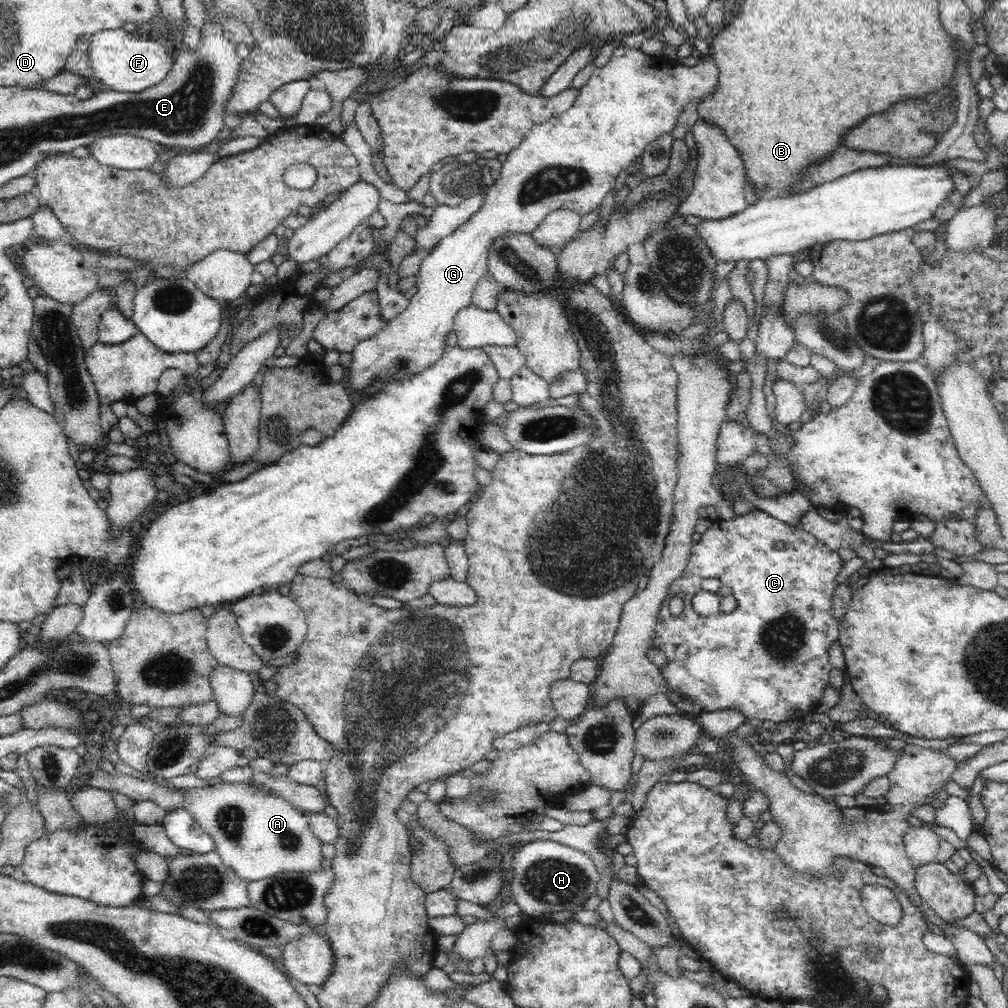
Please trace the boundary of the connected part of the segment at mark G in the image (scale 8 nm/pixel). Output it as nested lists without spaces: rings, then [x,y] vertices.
[[[615,47],[613,57],[609,60],[606,66],[594,69],[594,74],[591,74],[590,80],[580,89],[580,93],[570,110],[559,115],[558,118],[552,118],[551,120],[548,120],[548,122],[532,127],[530,133],[528,133],[526,138],[522,140],[522,144],[520,144],[516,150],[512,150],[508,155],[503,157],[504,165],[500,169],[500,180],[496,180],[494,186],[489,187],[486,199],[483,200],[482,206],[479,207],[479,209],[472,214],[465,223],[462,223],[451,235],[442,238],[442,240],[438,242],[438,246],[435,246],[434,250],[431,250],[431,253],[422,260],[422,266],[419,267],[419,271],[416,274],[418,294],[416,294],[412,300],[409,300],[410,306],[407,306],[407,308],[400,313],[400,316],[387,322],[387,325],[383,327],[381,331],[378,331],[375,335],[371,335],[369,339],[363,339],[362,342],[359,342],[353,348],[353,351],[351,352],[352,366],[350,366],[350,374],[348,374],[348,376],[350,376],[350,378],[348,378],[348,386],[352,386],[352,390],[362,390],[362,388],[366,388],[368,384],[374,382],[374,376],[380,376],[380,380],[382,380],[382,382],[387,382],[387,384],[389,381],[402,381],[406,377],[421,373],[422,370],[426,370],[428,366],[432,365],[433,362],[436,362],[445,351],[442,350],[442,348],[444,348],[444,338],[446,338],[446,332],[452,330],[455,316],[460,310],[462,310],[462,308],[471,304],[476,285],[480,282],[484,274],[487,273],[487,256],[492,240],[508,234],[530,235],[530,232],[532,232],[532,230],[544,220],[545,216],[548,216],[551,212],[558,209],[574,211],[580,215],[580,218],[591,212],[598,212],[602,201],[606,199],[606,196],[608,196],[615,187],[620,172],[628,170],[628,168],[630,168],[630,166],[632,166],[632,164],[645,153],[644,148],[647,148],[650,142],[658,140],[658,138],[661,138],[664,134],[672,134],[677,126],[677,119],[683,112],[683,109],[688,106],[688,104],[696,104],[698,106],[698,104],[702,102],[704,96],[714,94],[717,90],[718,83],[718,65],[715,64],[715,58],[711,54],[700,58],[695,66],[685,66],[676,62],[674,66],[670,64],[670,66],[662,68],[662,56],[660,55],[653,57],[644,54],[641,49]]]

